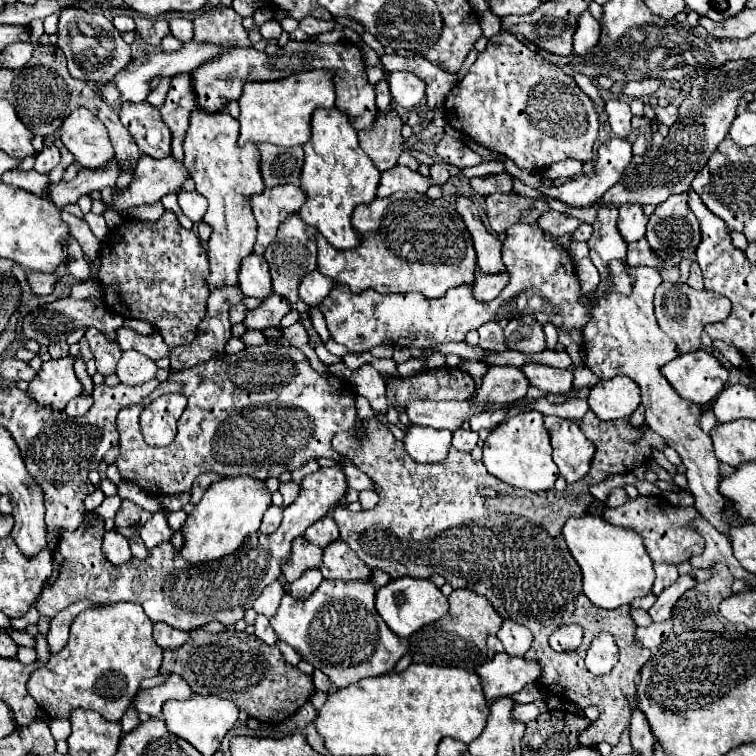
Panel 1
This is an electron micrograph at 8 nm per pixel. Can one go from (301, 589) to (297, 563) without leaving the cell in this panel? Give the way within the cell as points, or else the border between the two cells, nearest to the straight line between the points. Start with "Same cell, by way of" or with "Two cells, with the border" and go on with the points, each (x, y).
Two cells, with the border (287, 583), (295, 582), (298, 578), (300, 578), (300, 576), (302, 576), (304, 572), (306, 572), (306, 570), (319, 568)

